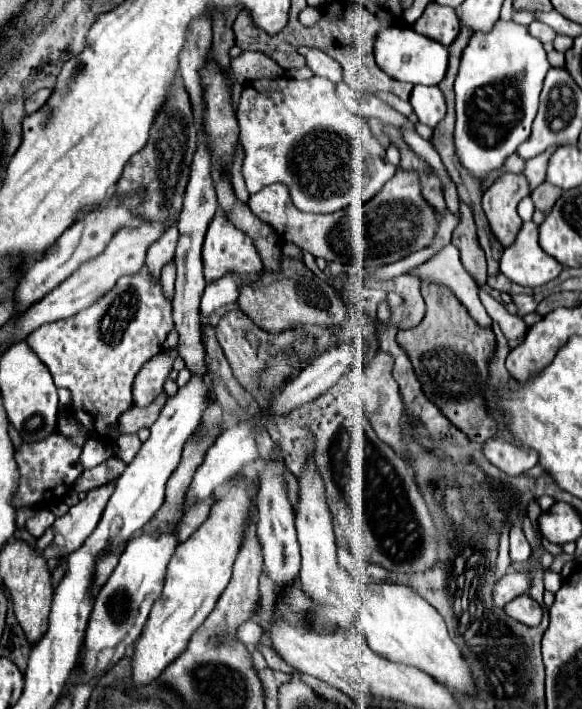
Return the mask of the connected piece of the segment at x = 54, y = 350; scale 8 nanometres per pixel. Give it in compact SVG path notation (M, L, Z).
M143 268L137 276L119 278L113 290L79 314L39 326L27 336L27 344L49 368L55 386L71 392L71 414L85 426L85 434L115 442L121 432L111 432L111 428L119 426L119 416L133 406L131 386L135 374L161 352L171 330L171 302L165 300L161 284L153 284Z

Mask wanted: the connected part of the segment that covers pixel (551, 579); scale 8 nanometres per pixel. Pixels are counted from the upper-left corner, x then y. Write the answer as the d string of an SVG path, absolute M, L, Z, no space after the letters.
M545 570L545 574L543 574L543 582L545 582L545 590L549 590L549 592L553 592L553 594L555 594L555 592L561 588L563 578L561 578L557 572Z

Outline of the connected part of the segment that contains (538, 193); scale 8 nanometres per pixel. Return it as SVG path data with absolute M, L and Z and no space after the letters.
M543 182L539 188L535 188L531 192L531 198L535 202L535 208L547 214L553 208L553 204L557 202L557 198L561 196L561 192L563 190L557 190L555 186L549 186L549 182Z

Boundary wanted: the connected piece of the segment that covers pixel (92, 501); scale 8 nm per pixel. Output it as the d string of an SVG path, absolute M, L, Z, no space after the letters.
M109 482L105 486L99 486L97 490L91 490L85 500L81 500L77 506L71 506L65 516L53 522L55 538L53 544L43 552L43 558L47 558L49 568L57 566L59 560L67 558L71 552L83 546L83 542L95 530L109 496L113 494L113 488L115 484Z

